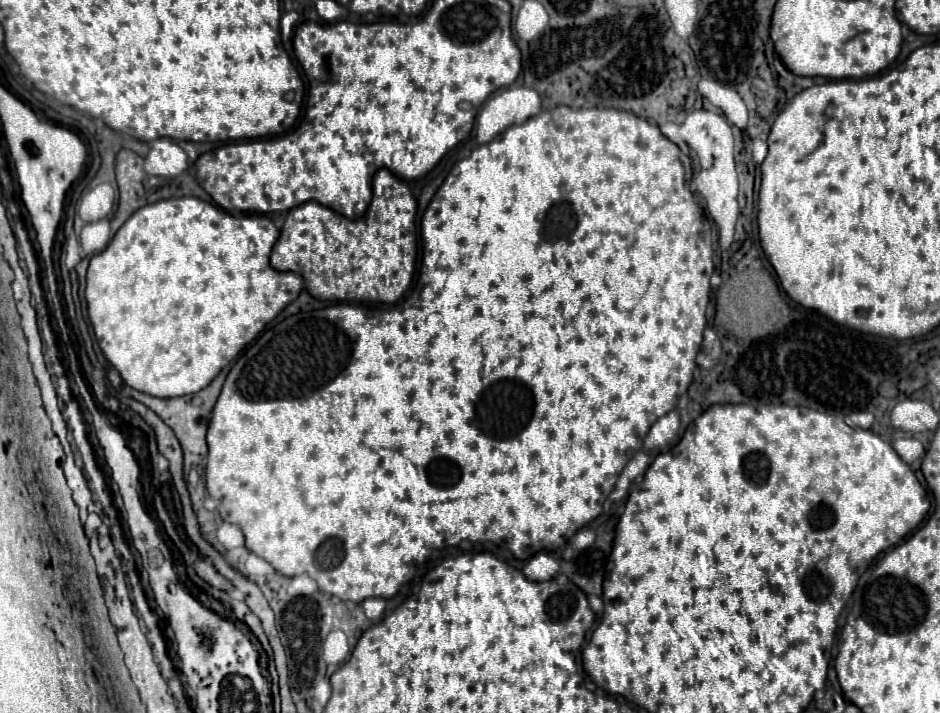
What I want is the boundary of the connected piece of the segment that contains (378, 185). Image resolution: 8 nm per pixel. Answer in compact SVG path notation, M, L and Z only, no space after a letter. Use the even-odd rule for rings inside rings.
M379 170L373 180L373 200L369 210L359 220L349 220L327 206L317 202L307 202L301 206L291 208L285 218L281 236L271 252L271 266L279 272L295 272L303 276L307 290L313 298L329 300L329 302L381 302L381 304L395 304L407 292L413 270L415 270L415 212L417 204L413 194L405 182L395 178L389 170Z

